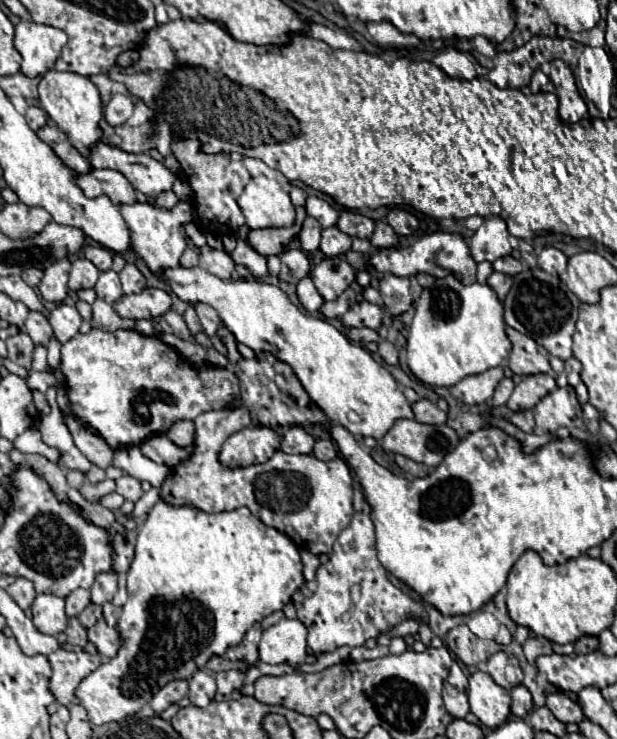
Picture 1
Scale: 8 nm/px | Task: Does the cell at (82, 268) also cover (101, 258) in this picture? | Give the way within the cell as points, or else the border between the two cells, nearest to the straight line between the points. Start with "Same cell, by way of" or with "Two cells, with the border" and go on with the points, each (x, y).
Two cells, with the border (81, 255), (89, 259), (100, 272)

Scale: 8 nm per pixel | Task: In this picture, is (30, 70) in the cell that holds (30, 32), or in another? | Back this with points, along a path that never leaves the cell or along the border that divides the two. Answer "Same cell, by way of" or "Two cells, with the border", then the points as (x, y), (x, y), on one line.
Same cell, by way of (28, 51)

